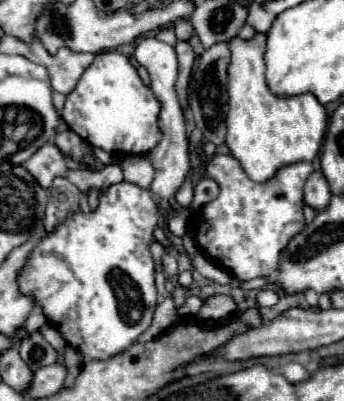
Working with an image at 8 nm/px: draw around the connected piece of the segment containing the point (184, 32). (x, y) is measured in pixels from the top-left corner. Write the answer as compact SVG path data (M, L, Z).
M180 18L176 24L174 24L174 32L176 32L176 36L178 36L178 40L188 40L190 36L192 36L192 24L190 24L190 20L186 20L186 18Z

